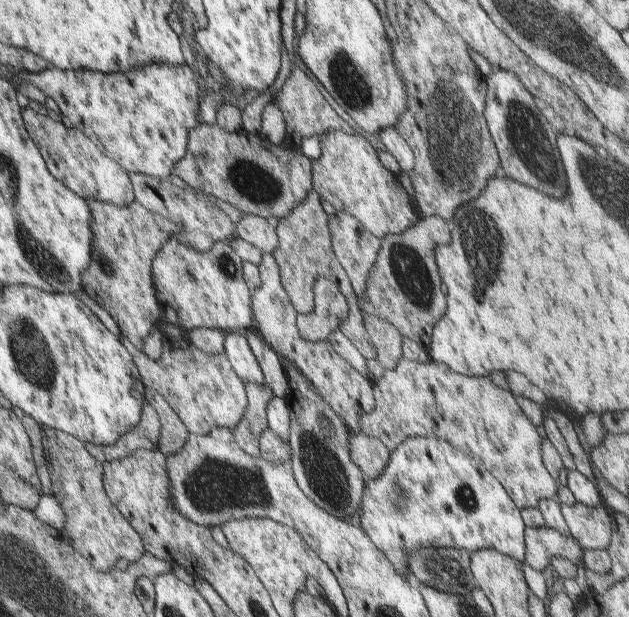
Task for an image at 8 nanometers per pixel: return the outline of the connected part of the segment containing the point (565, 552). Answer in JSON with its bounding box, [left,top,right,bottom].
[525,527,587,581]

